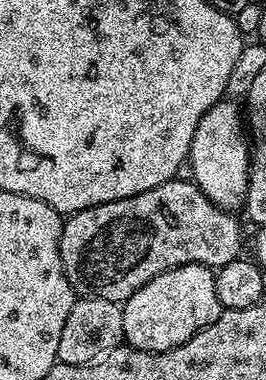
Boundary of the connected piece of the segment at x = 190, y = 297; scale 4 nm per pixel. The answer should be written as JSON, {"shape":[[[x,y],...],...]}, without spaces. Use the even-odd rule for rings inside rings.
{"shape":[[[185,264],[152,278],[122,304],[122,338],[141,352],[167,352],[216,322],[223,310],[220,298],[216,298],[214,272],[204,264]]]}

